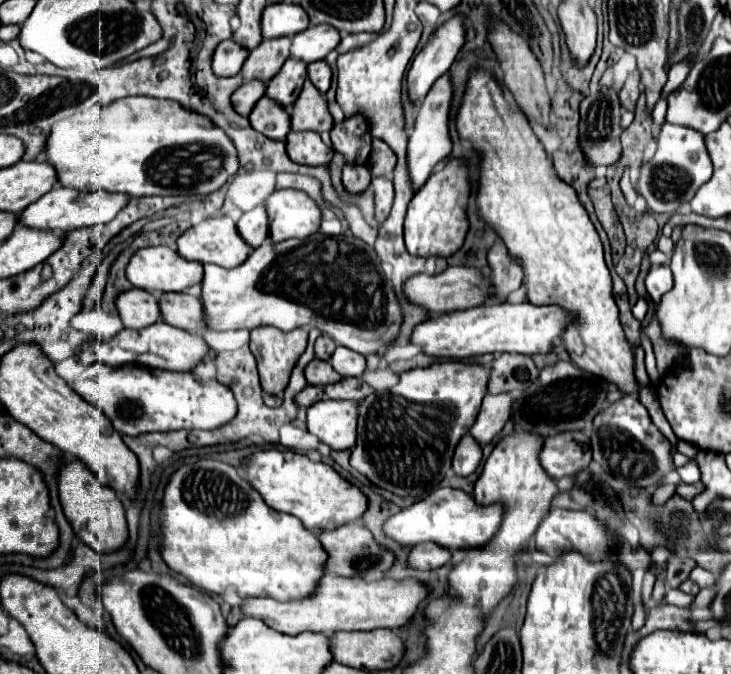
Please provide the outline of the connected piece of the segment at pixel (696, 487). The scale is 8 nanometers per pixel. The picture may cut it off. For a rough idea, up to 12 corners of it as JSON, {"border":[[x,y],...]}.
{"border":[[702,482],[698,484],[678,484],[676,492],[684,500],[692,500],[704,490]]}

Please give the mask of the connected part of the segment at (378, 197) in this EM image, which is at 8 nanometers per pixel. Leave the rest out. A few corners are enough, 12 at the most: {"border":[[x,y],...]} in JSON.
{"border":[[372,178],[376,220],[382,224],[392,208],[394,186]]}

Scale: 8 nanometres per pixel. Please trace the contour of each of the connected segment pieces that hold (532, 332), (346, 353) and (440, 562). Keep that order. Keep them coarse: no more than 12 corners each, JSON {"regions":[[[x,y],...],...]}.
{"regions":[[[558,306],[430,314],[410,344],[434,358],[546,354]],[[338,346],[330,358],[342,378],[360,378],[366,358]],[[434,542],[412,546],[408,568],[436,570],[450,552]]]}

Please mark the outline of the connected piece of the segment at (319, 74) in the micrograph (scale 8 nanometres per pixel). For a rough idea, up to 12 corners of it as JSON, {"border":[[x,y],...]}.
{"border":[[322,62],[308,64],[308,78],[326,94],[332,80],[330,66]]}

